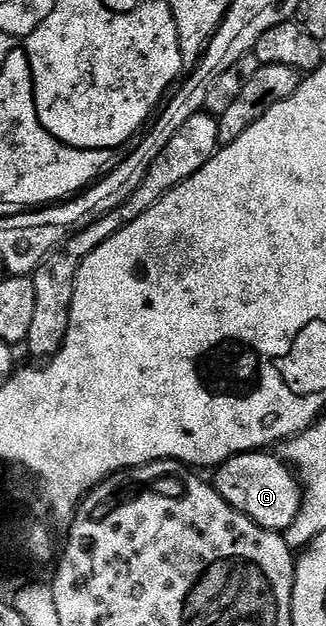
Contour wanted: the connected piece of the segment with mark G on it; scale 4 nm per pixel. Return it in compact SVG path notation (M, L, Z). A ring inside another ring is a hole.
M250 452L237 454L216 467L211 484L243 516L247 516L257 526L265 530L284 532L299 516L302 504L302 486L298 475L288 462L273 452Z

